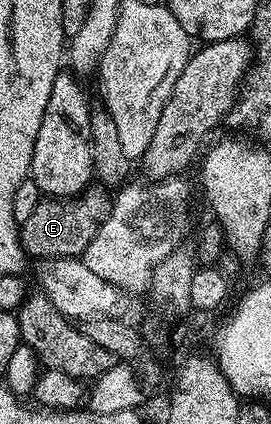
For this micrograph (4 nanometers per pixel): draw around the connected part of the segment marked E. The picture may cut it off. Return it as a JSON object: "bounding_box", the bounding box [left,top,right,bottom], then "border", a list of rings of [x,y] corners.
{"bounding_box":[19,184,112,260],"border":[[[100,184],[87,187],[74,199],[41,199],[28,220],[20,224],[19,242],[27,255],[36,260],[81,257],[109,216],[112,206],[111,193]]]}

